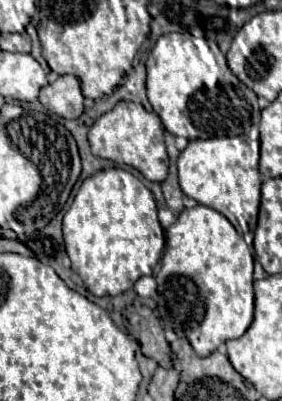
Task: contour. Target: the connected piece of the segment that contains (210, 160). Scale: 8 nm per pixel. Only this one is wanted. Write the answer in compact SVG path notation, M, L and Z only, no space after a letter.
M247 136L191 140L177 160L181 190L199 204L227 216L237 232L255 230L261 202L259 159L260 142L249 142Z

